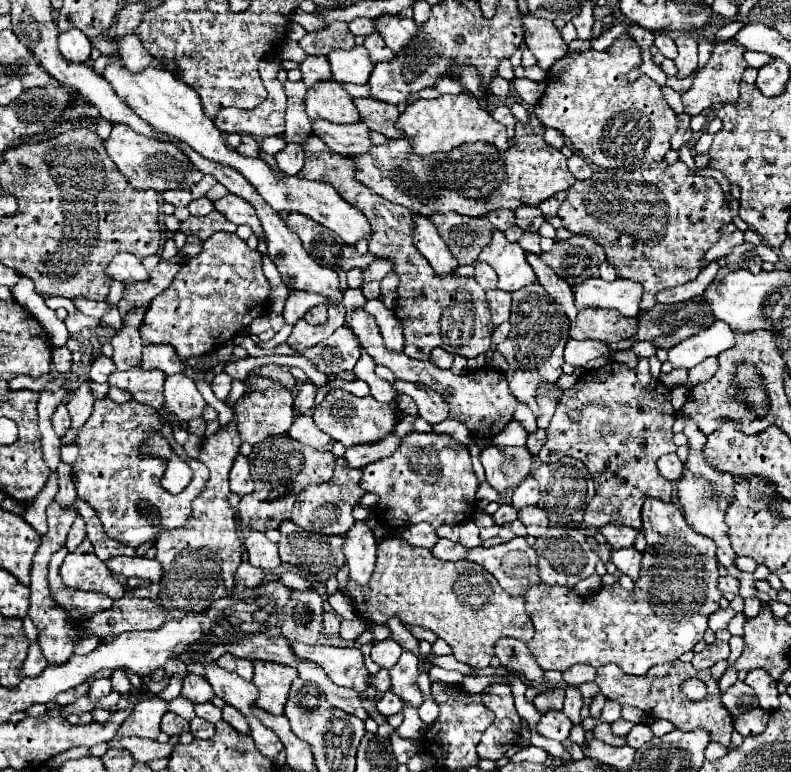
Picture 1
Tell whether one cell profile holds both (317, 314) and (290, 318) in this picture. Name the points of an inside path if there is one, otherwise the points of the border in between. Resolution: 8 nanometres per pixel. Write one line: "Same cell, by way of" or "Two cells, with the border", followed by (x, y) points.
Two cells, with the border (304, 319), (305, 314), (307, 314), (307, 312), (311, 308), (313, 308), (313, 306), (316, 306), (317, 304), (327, 303)

